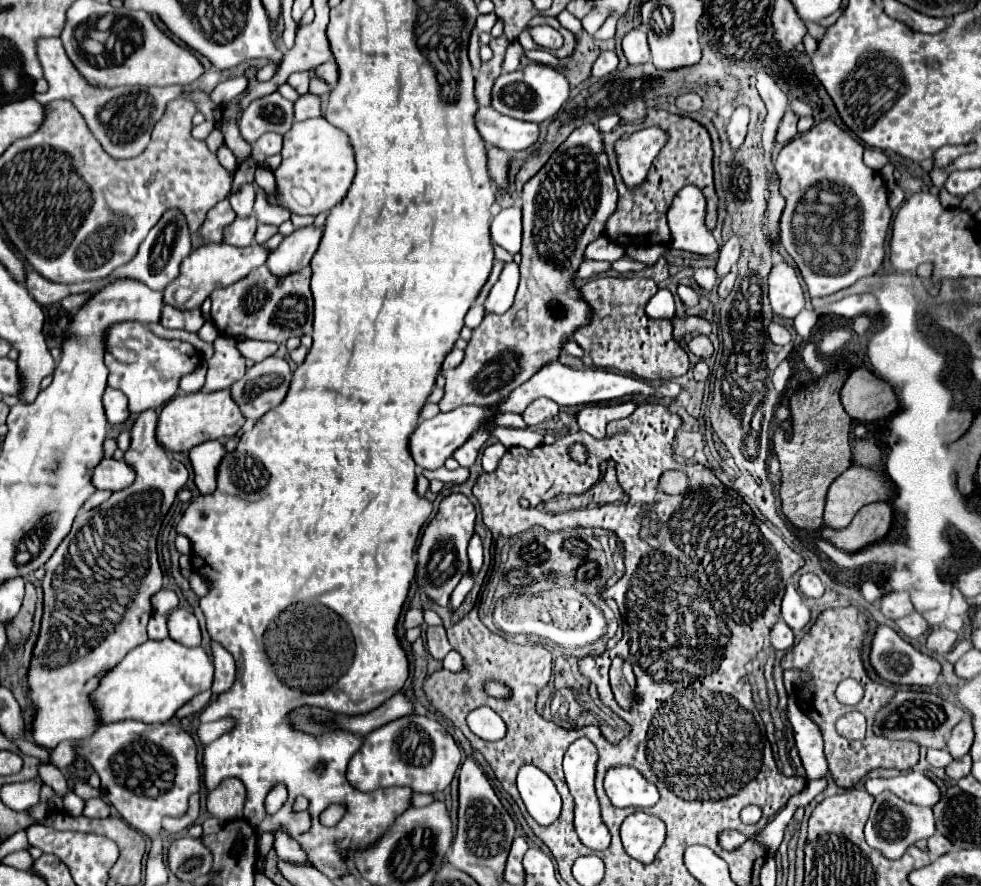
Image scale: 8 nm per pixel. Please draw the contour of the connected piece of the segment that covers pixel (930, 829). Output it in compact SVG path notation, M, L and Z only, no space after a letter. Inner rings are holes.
M882 792L874 798L870 818L866 822L866 842L870 848L878 850L888 860L898 860L910 846L914 846L918 840L928 840L934 834L934 816L932 808L926 806L914 806L890 792Z

